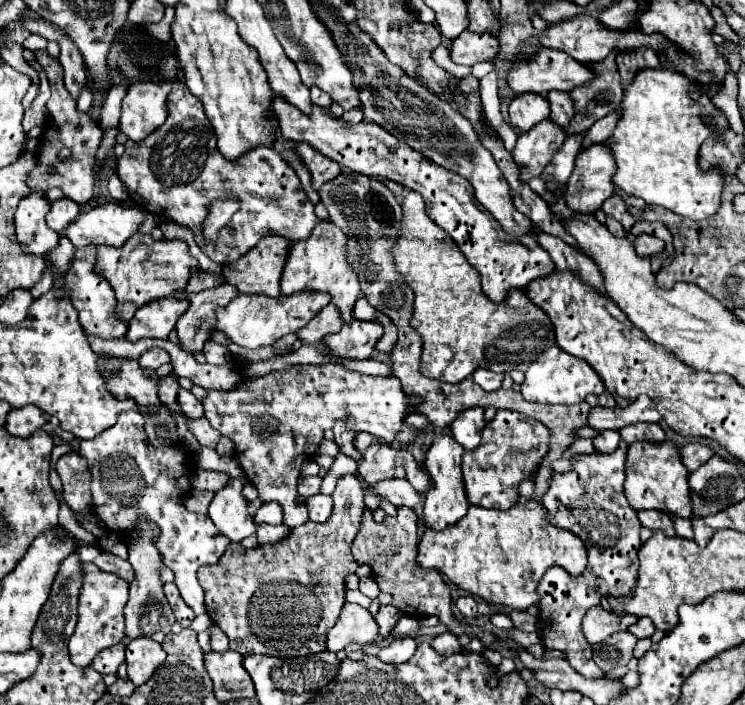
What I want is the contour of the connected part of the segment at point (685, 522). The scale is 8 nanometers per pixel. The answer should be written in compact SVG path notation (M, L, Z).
M673 519L673 525L675 525L675 533L679 537L687 537L687 539L693 537L693 529L691 529L691 521L689 519Z

